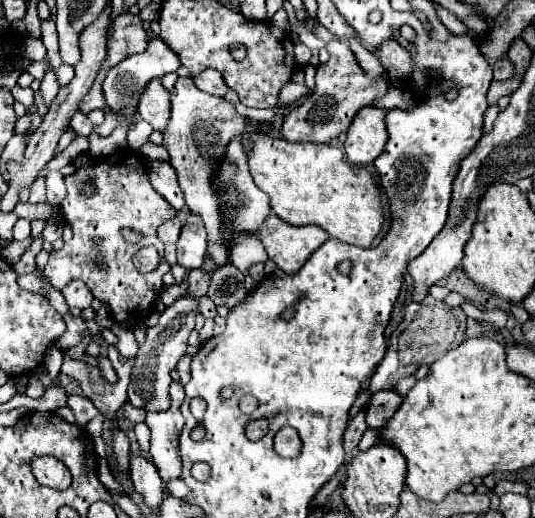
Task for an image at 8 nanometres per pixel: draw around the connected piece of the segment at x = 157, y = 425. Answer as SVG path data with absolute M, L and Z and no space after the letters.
M180 382L170 386L172 406L168 412L148 412L146 424L152 430L150 454L164 482L180 478L182 458L178 456L178 436L184 428L184 418L180 414L180 404L184 400L184 388Z

